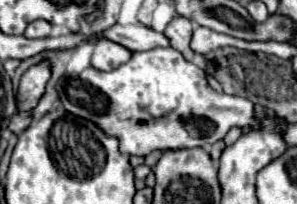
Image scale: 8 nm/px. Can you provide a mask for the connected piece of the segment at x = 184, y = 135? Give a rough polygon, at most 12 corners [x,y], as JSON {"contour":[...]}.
{"contour":[[173,48],[57,84],[123,154],[259,128]]}

